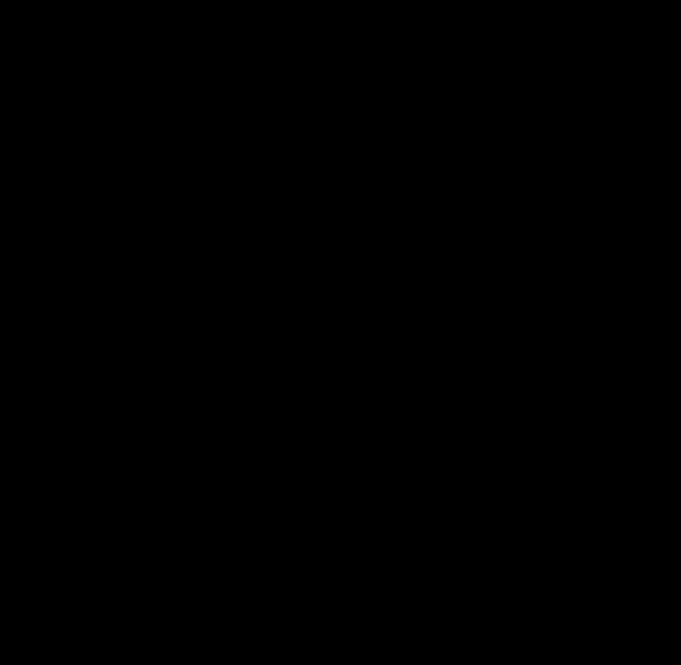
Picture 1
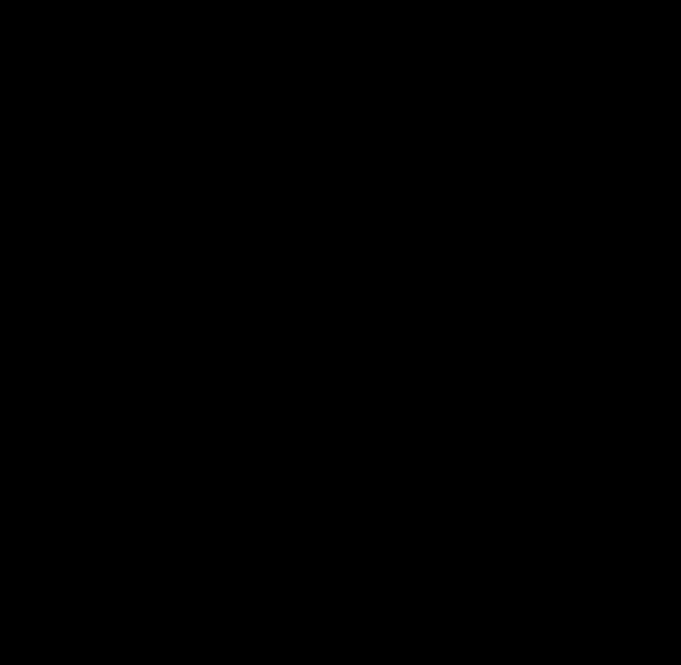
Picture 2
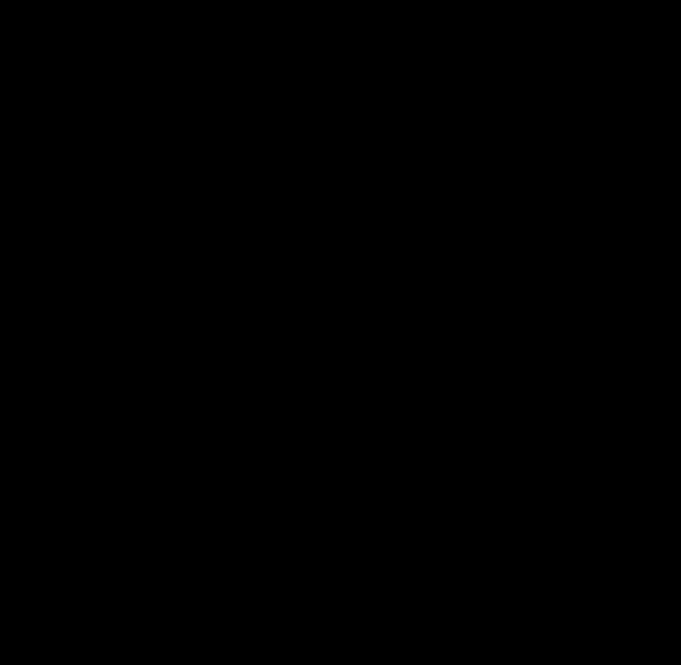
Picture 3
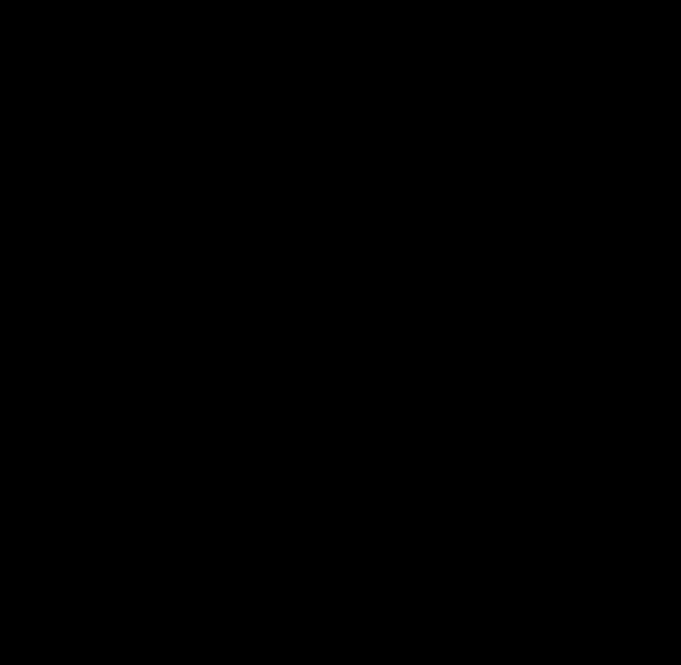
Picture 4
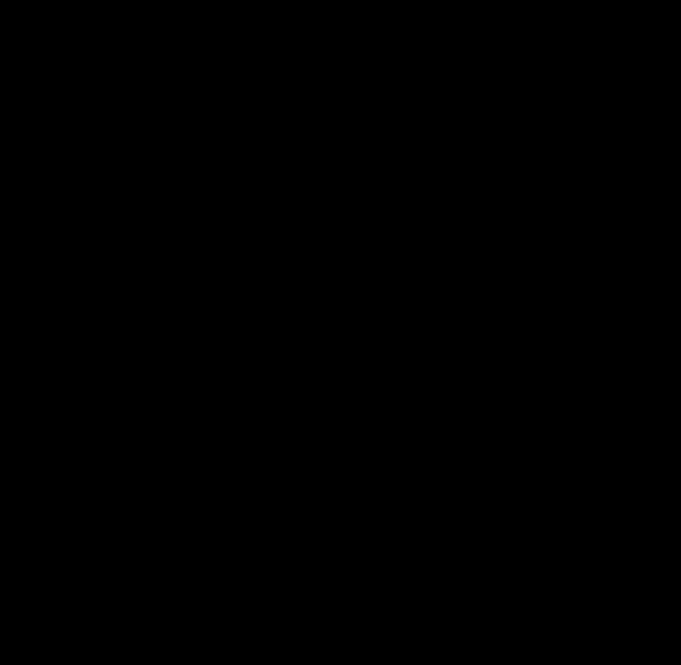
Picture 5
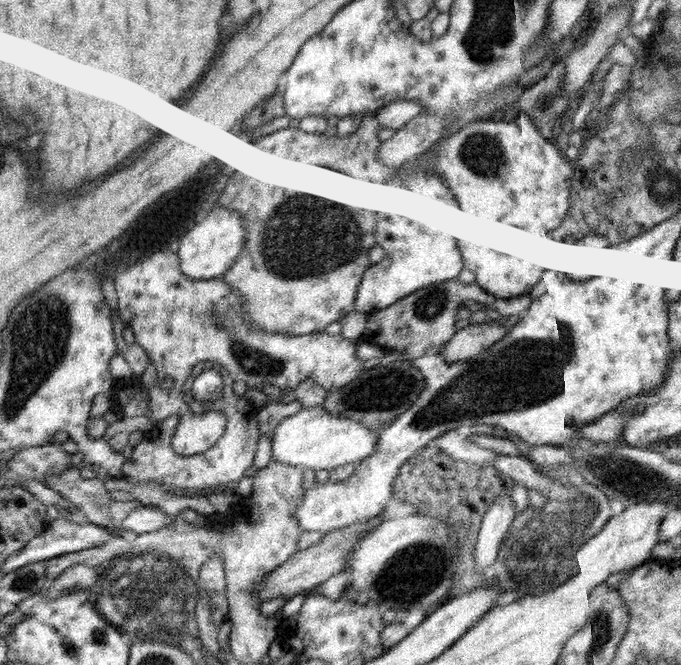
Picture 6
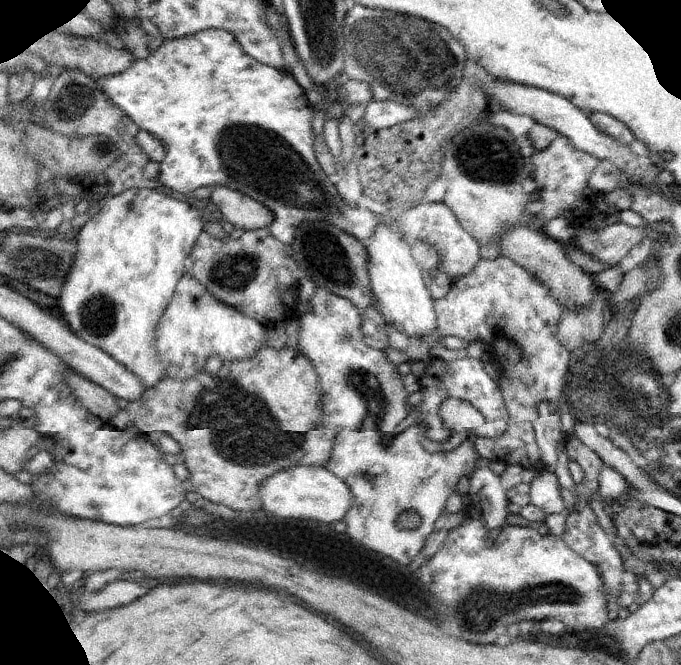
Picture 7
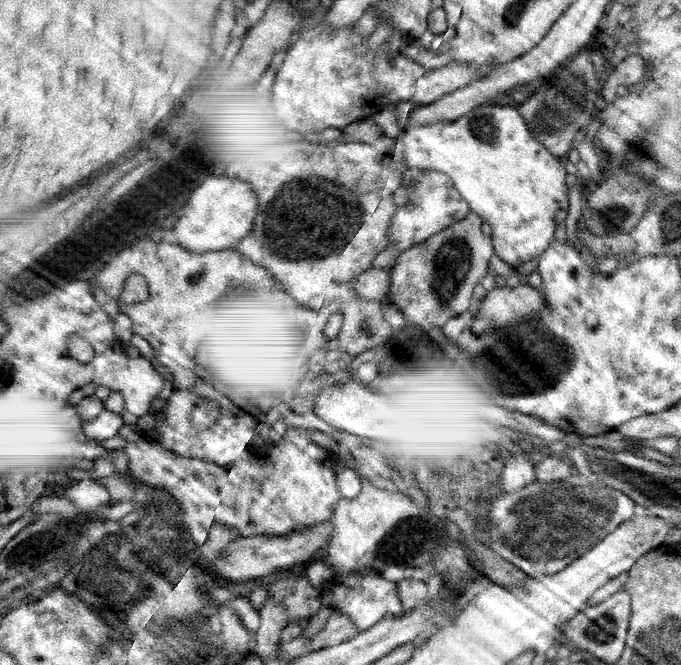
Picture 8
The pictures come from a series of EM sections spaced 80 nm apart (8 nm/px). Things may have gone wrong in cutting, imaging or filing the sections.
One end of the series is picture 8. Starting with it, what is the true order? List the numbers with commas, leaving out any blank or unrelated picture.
8, 7, 6

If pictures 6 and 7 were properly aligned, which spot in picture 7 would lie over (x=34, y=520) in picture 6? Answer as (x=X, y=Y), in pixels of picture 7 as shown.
(x=640, y=516)

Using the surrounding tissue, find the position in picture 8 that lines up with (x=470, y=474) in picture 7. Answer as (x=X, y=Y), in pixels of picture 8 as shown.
(x=157, y=369)

